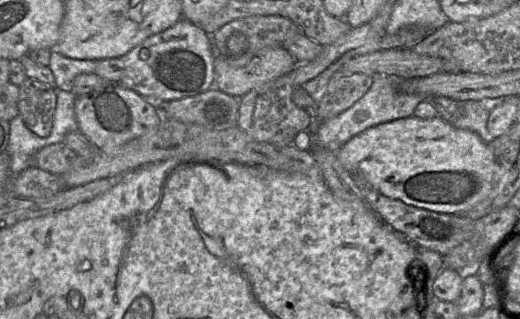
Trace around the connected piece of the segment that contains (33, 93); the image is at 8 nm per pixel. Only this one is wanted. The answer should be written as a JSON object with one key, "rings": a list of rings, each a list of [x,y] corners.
{"rings":[[[26,76],[19,86],[17,108],[23,122],[36,135],[44,137],[52,129],[56,109],[56,89]]]}

